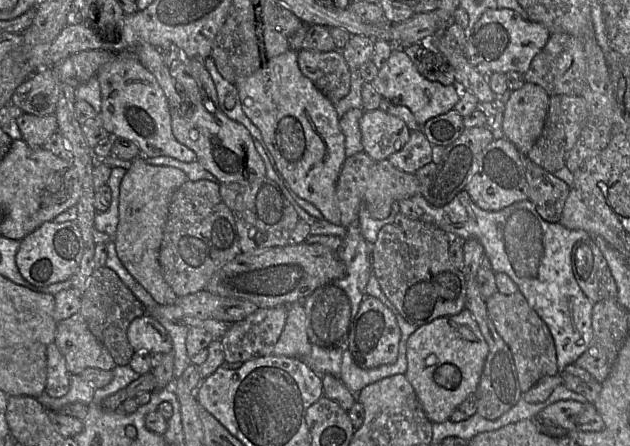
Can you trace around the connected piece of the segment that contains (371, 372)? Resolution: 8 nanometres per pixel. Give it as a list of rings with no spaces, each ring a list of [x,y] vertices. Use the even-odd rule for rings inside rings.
[[[407,342],[399,345],[397,360],[392,364],[385,364],[375,368],[362,368],[358,366],[348,349],[344,349],[340,379],[355,394],[364,387],[383,378],[396,374],[405,374],[407,371]]]

